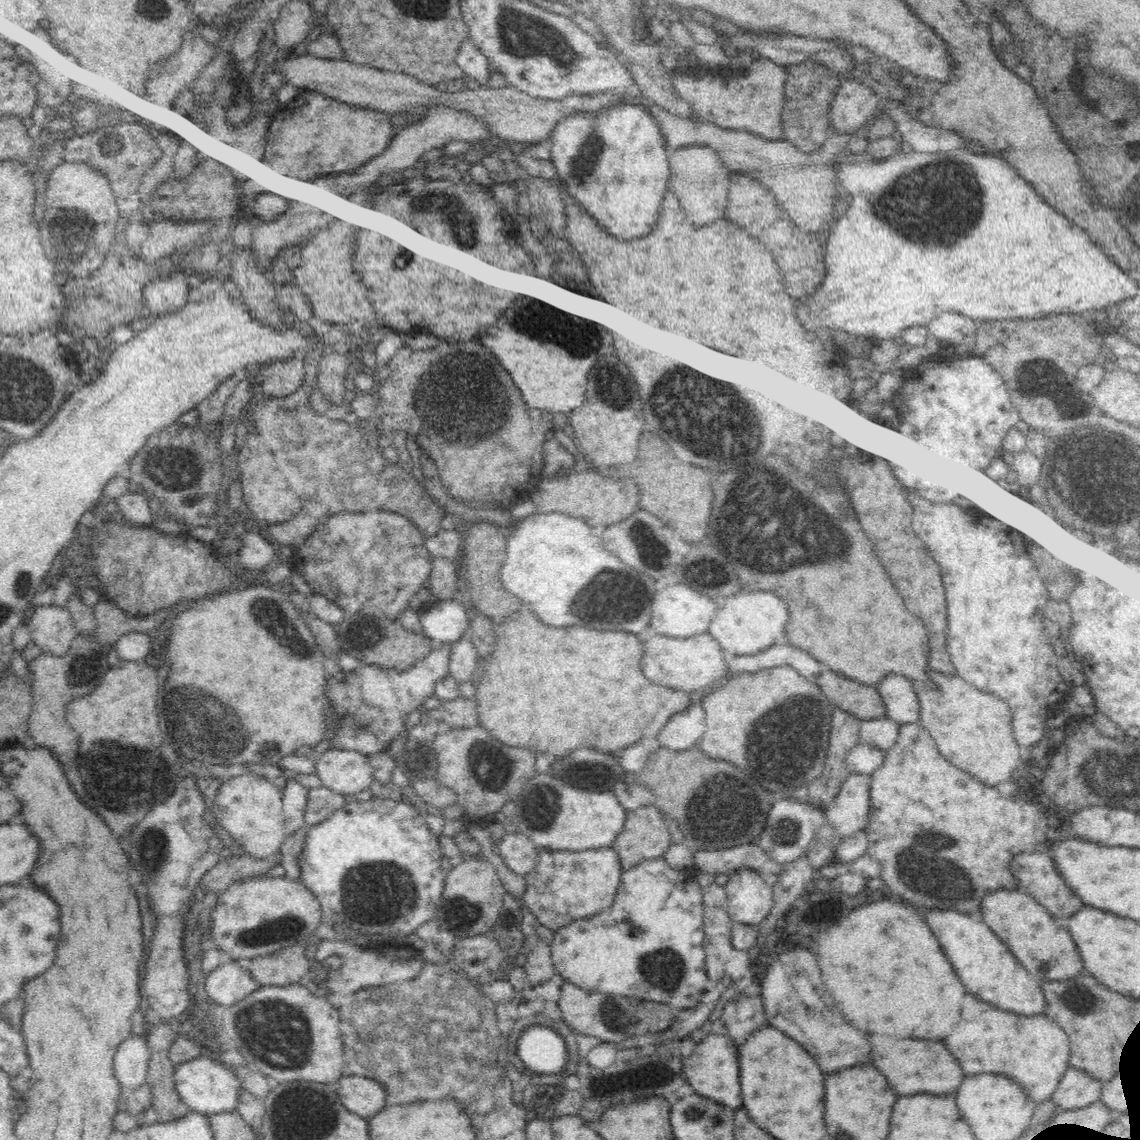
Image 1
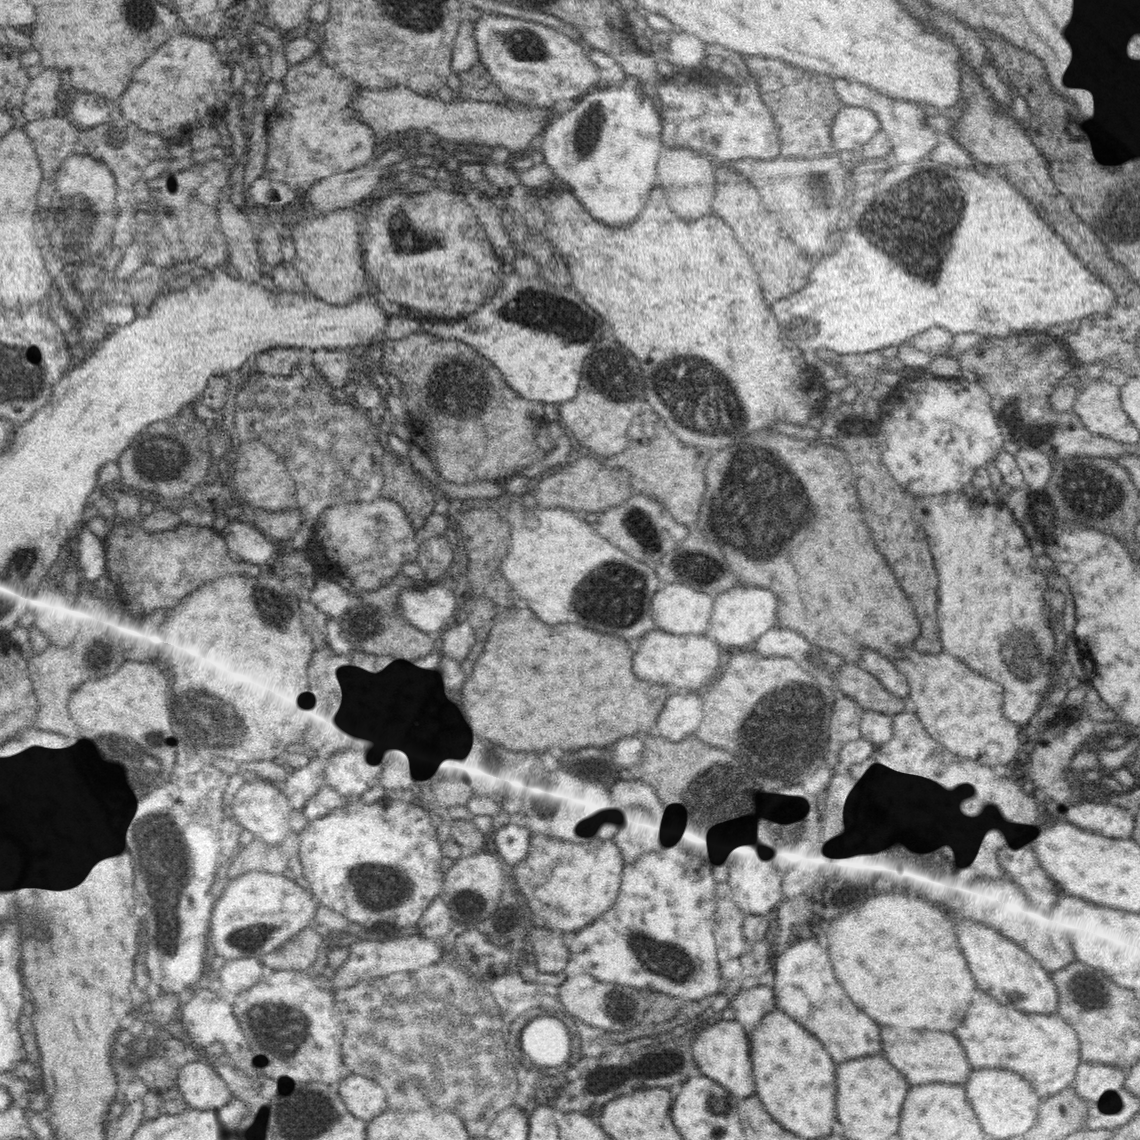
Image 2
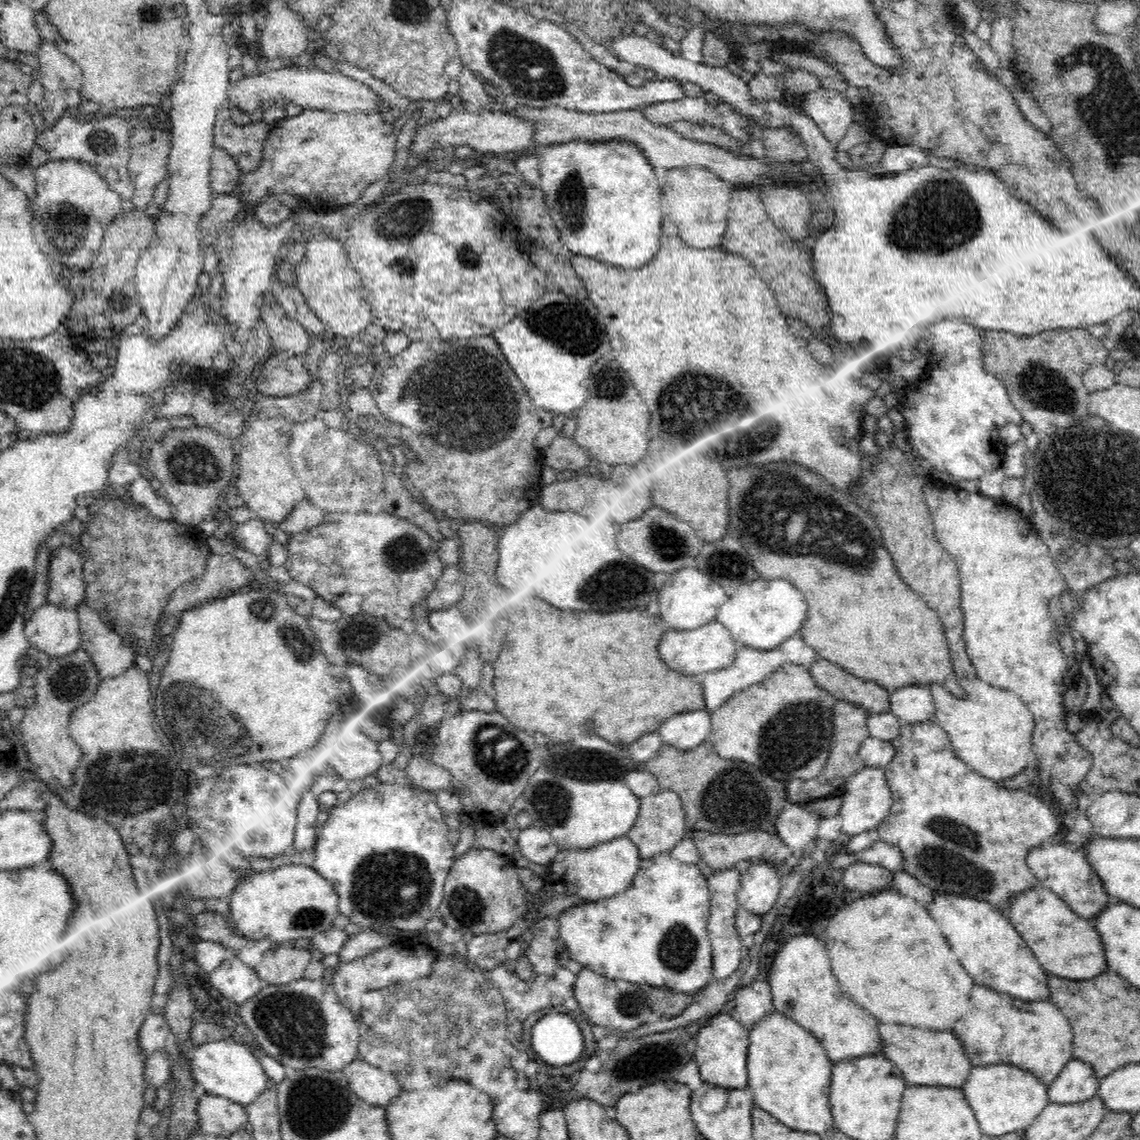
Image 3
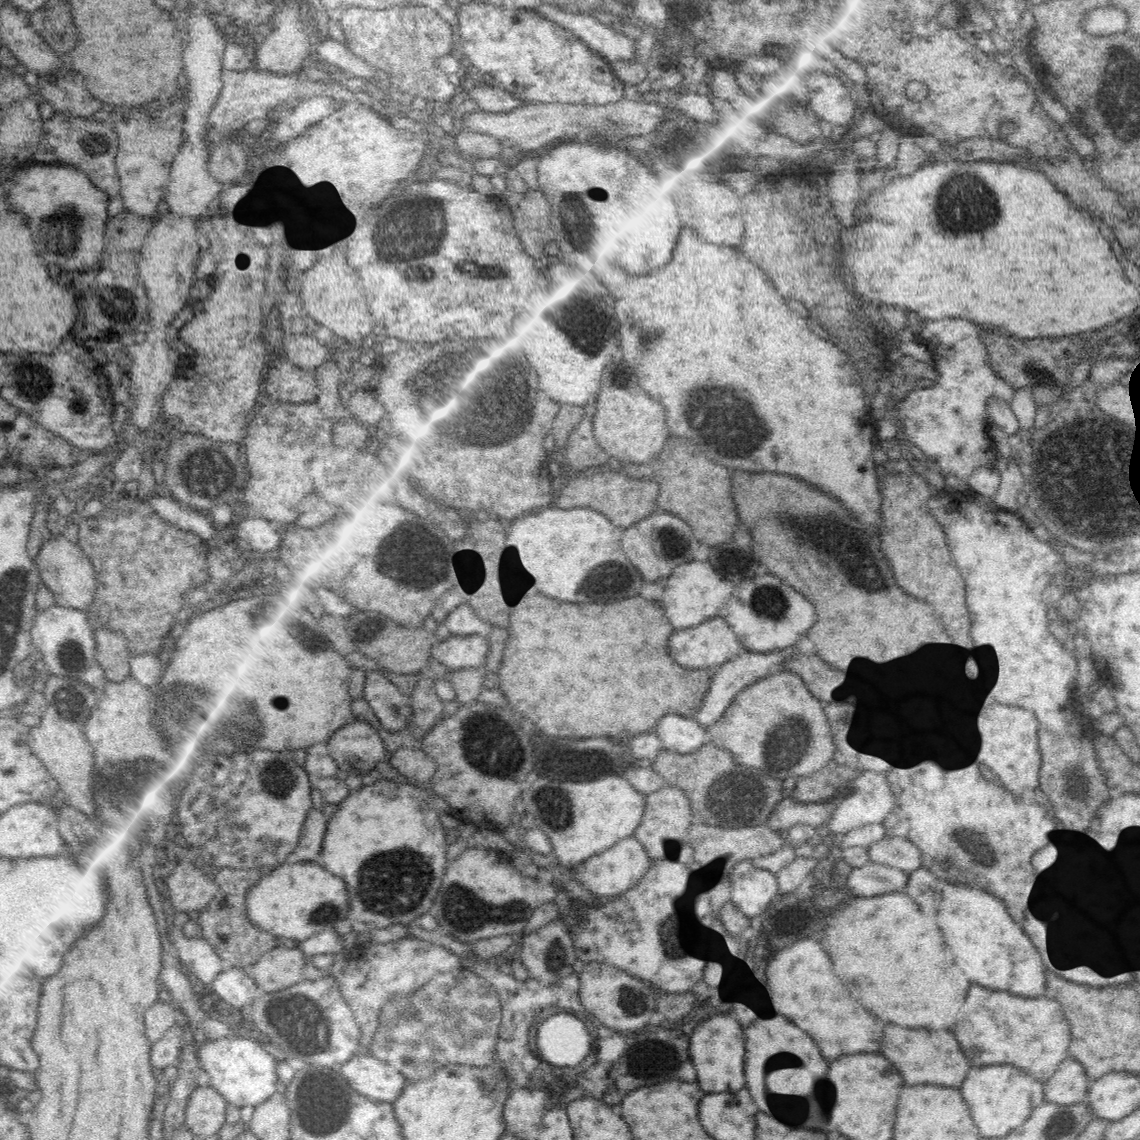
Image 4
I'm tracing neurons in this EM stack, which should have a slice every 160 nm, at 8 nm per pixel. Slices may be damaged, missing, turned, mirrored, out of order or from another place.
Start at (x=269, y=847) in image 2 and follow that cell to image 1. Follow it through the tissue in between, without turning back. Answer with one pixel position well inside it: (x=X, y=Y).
(x=240, y=866)

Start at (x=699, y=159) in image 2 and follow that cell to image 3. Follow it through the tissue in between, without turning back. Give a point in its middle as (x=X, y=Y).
(x=700, y=203)

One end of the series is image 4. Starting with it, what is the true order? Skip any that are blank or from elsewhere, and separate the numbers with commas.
4, 3, 1, 2

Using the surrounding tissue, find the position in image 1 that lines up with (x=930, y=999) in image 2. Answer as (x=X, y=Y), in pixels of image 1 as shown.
(x=922, y=1006)

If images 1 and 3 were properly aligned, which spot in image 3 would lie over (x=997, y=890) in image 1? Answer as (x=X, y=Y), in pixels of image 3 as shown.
(x=1005, y=880)

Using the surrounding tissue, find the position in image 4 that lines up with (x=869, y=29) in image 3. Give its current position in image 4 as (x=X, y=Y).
(x=878, y=19)

